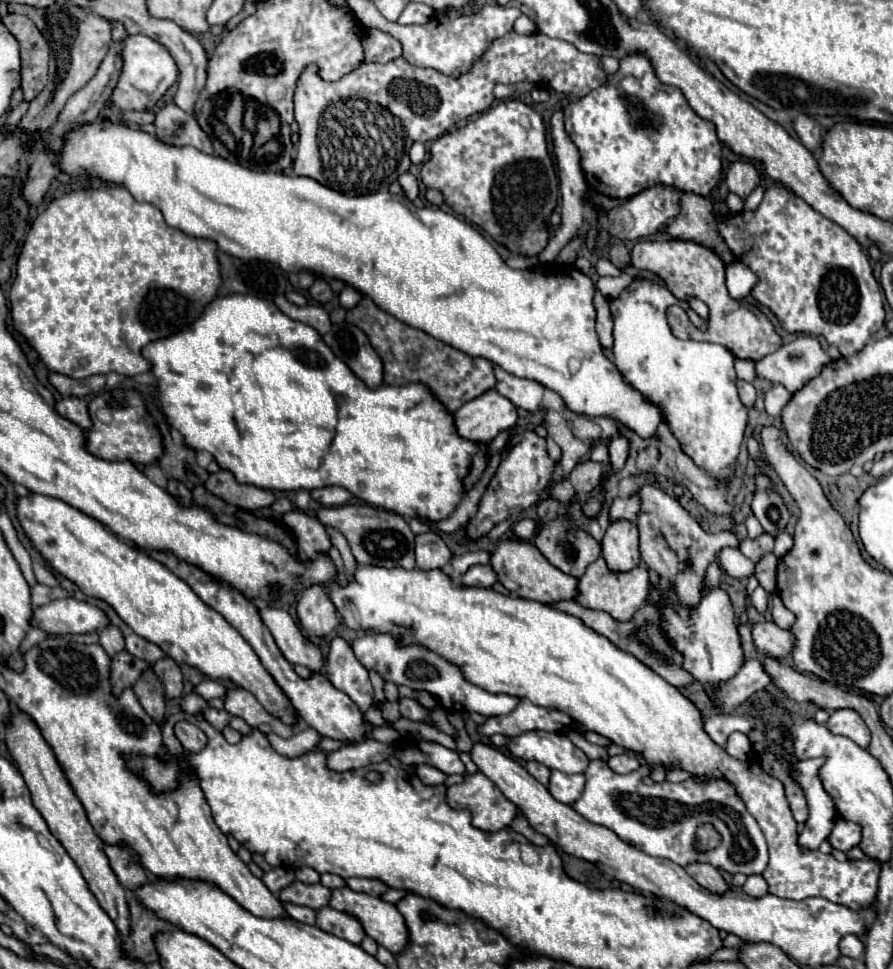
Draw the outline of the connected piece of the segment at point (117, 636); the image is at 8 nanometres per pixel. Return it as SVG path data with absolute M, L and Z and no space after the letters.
M106 625L100 631L100 645L106 649L106 653L110 657L114 657L118 651L122 651L124 649L124 637L122 637L120 629L114 625Z

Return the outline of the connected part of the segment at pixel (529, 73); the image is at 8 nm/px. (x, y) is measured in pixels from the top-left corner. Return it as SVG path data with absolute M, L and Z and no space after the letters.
M514 31L506 33L502 39L496 39L486 55L458 79L450 79L434 69L422 69L406 63L402 57L390 63L362 63L358 71L342 77L340 81L328 83L318 79L318 69L308 67L298 81L298 89L294 93L294 115L300 125L300 141L298 153L294 159L294 173L312 177L324 187L330 187L344 195L370 195L378 191L386 191L402 173L410 169L408 151L412 143L434 141L442 137L454 123L486 111L494 101L494 85L498 83L520 83L534 81L550 87L558 93L574 93L578 97L588 95L594 87L606 83L606 73L598 65L596 55L588 55L578 51L574 45L546 37L542 33L518 35Z

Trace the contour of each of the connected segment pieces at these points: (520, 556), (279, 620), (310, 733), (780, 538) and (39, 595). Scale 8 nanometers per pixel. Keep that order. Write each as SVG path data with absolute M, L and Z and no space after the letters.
M506 539L496 545L496 549L490 553L490 565L494 573L498 575L498 581L510 591L520 595L522 599L532 599L538 603L554 603L560 599L574 599L576 597L576 585L578 579L572 575L566 575L558 571L558 567L550 565L548 559L528 541L520 539Z
M266 607L260 611L262 613L262 621L268 625L276 645L280 647L282 655L294 665L304 665L306 669L310 669L312 673L322 673L326 661L322 657L320 647L316 647L314 643L310 643L300 629L296 627L294 619L282 611L282 609L272 609Z
M304 727L300 731L296 731L290 739L282 739L274 733L268 735L272 747L280 753L280 755L286 755L286 757L294 757L294 755L304 755L308 751L314 751L318 741L320 741L320 735L312 729L312 727Z
M784 531L778 533L776 535L776 545L774 545L774 555L782 557L782 555L786 555L790 551L790 547L792 547L792 537L788 533L784 533Z
M36 583L34 587L30 587L30 603L32 607L38 607L38 605L44 605L52 599L60 599L60 597L66 597L68 593L62 589L62 587L48 587L48 585L42 585L42 583Z

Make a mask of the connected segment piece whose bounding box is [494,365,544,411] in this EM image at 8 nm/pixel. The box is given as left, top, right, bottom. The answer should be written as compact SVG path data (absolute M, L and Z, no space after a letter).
M494 365L494 375L496 375L496 391L504 395L506 399L510 399L516 407L526 409L526 411L540 409L542 391L544 391L540 383L510 375L498 365Z

